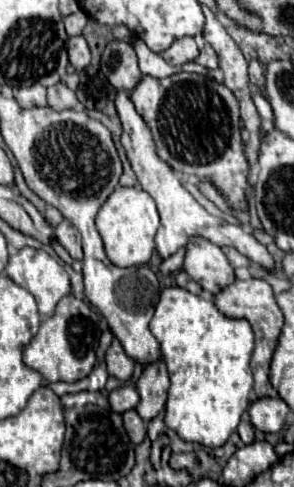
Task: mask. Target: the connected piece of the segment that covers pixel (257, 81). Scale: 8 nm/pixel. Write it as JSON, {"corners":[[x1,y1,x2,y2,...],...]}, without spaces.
{"corners":[[257,61,249,63,249,79,251,79,251,85,259,93,263,93,263,67,261,67,261,63,257,63]]}

